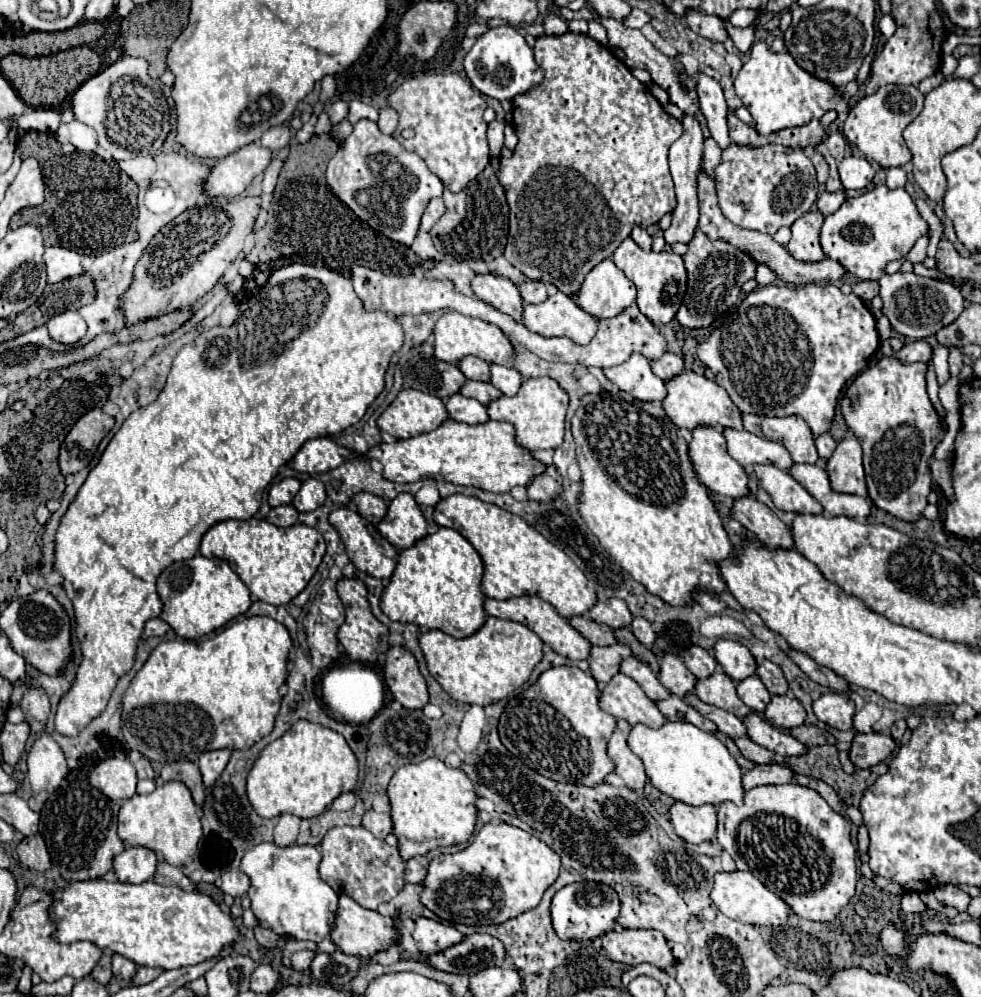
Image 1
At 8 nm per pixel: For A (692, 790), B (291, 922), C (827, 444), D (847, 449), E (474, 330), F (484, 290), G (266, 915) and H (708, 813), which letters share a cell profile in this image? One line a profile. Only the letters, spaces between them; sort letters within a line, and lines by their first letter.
A
B G
C
D
E
F
H

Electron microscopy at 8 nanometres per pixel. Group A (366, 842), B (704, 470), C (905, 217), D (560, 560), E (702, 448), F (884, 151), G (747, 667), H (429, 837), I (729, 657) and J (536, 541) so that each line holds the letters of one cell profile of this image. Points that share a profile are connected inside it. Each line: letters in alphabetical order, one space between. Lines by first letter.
A
B E
C
D J
F
G I
H

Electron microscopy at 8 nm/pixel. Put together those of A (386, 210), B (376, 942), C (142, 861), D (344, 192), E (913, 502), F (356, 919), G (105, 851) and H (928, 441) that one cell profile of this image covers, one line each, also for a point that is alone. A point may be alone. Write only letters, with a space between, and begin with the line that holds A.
A D
B F
C
E H
G

